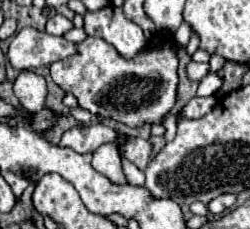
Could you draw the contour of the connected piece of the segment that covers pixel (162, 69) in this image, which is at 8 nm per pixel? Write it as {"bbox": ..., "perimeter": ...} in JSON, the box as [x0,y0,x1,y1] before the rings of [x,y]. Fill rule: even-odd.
{"bbox":[50,37,182,127],"perimeter":[[[86,37],[82,43],[76,43],[76,49],[78,53],[74,53],[74,57],[54,61],[54,65],[50,65],[50,77],[66,93],[72,93],[82,109],[116,123],[124,123],[128,127],[164,123],[178,101],[178,51],[182,45],[174,37],[170,37],[170,43],[166,37],[156,37],[156,41],[150,41],[148,47],[142,47],[134,59],[122,57],[110,43],[102,41],[100,37]]]}

